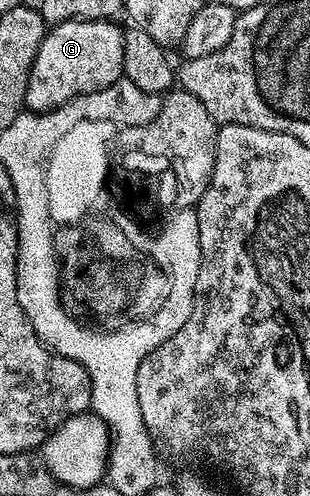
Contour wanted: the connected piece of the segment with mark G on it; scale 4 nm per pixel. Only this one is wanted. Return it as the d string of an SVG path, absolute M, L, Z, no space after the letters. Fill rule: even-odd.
M112 20L95 22L63 22L51 27L45 33L42 44L38 48L38 56L34 56L34 68L30 68L30 84L26 84L25 107L32 112L56 110L75 98L86 96L90 92L102 92L102 88L110 88L123 75L124 33L116 27Z

